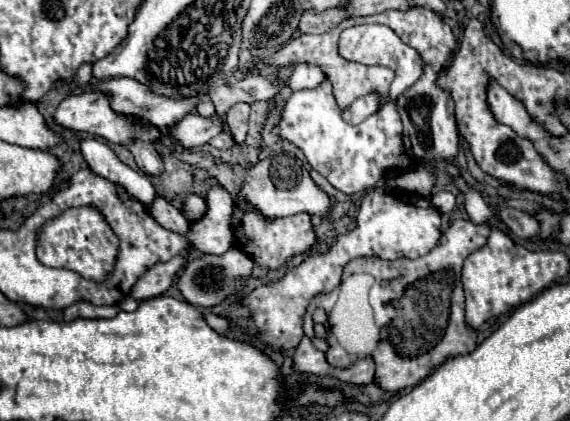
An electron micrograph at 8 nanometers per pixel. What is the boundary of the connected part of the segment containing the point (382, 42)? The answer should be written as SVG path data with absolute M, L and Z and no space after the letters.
M362 24L362 26L350 26L346 30L342 30L340 34L340 56L352 62L360 62L360 64L368 64L368 66L386 66L390 70L396 72L396 78L390 84L388 90L388 98L394 100L398 98L406 88L410 88L422 74L422 58L420 54L410 48L408 44L404 44L396 32L392 32L388 26L382 24Z

